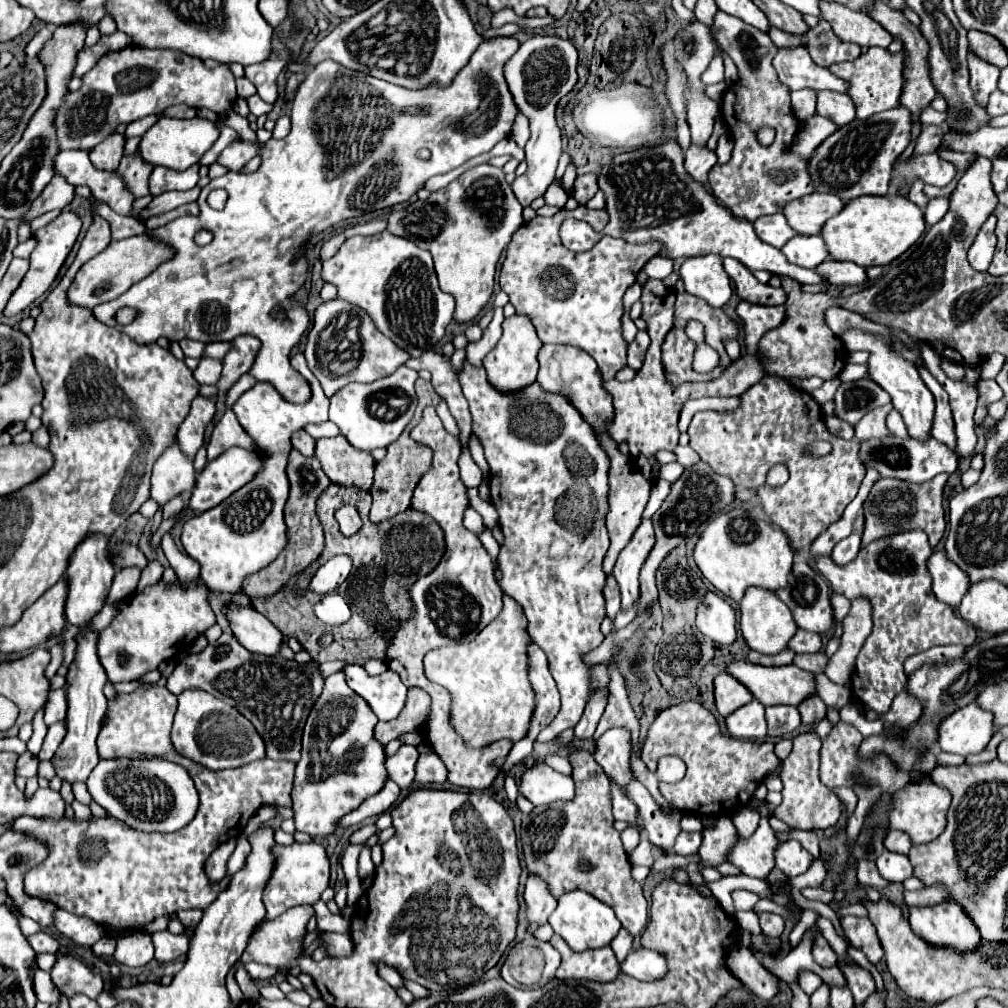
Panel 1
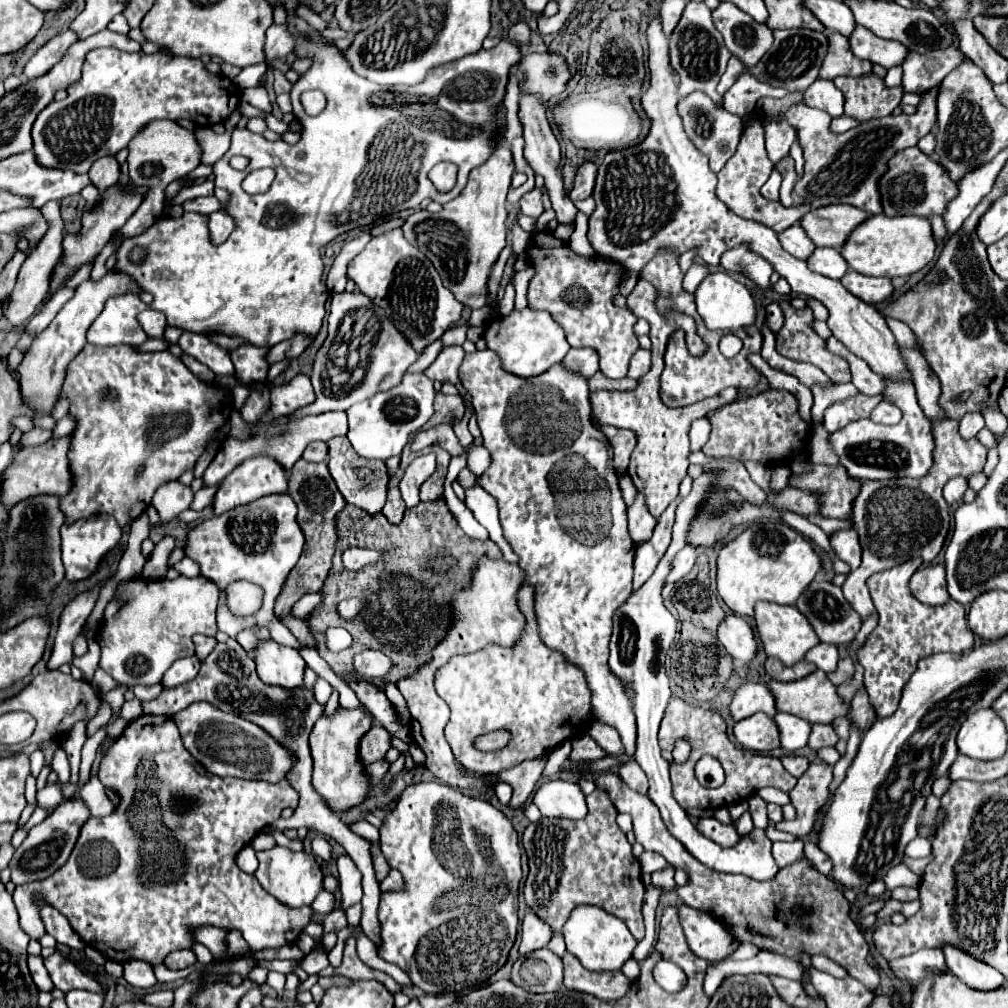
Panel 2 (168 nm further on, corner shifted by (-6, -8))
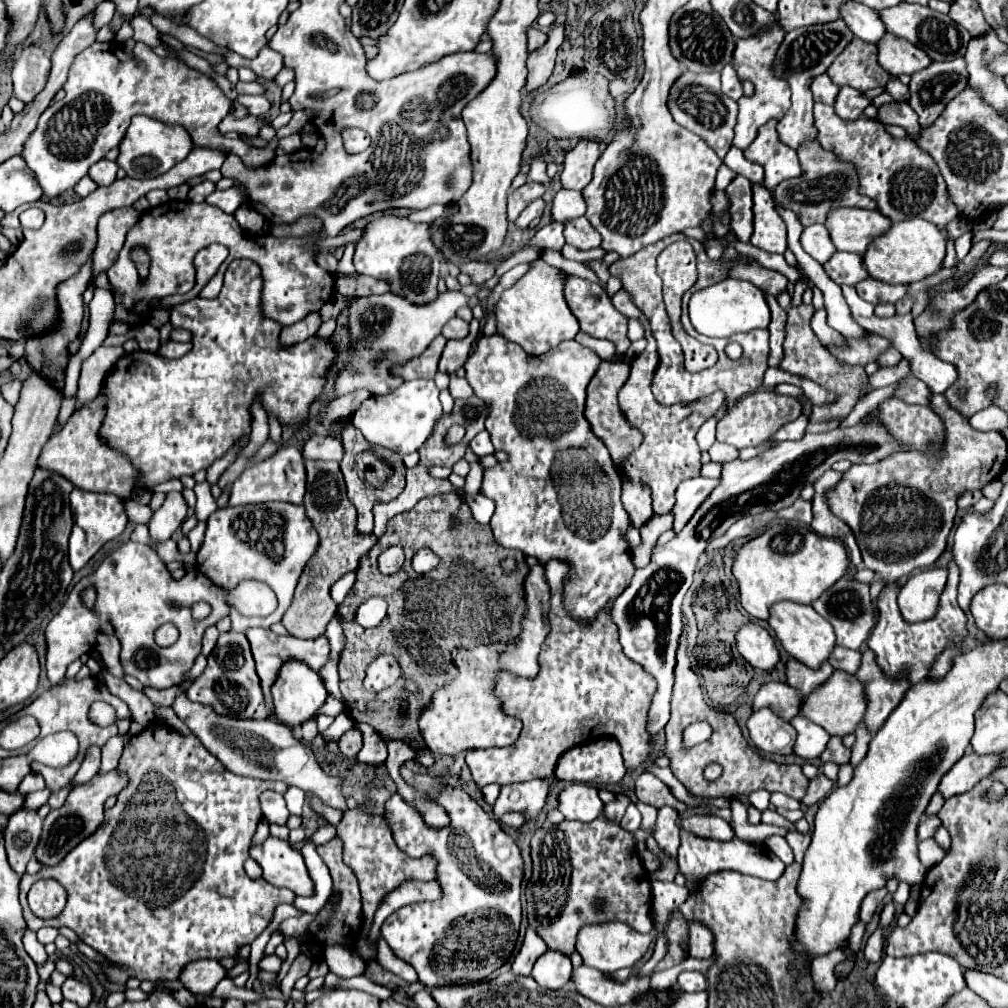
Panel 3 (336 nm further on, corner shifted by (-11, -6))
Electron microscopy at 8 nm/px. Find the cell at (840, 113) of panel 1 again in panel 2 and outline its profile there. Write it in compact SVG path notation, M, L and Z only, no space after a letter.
M817 79L815 83L811 83L809 89L803 95L803 103L807 107L815 107L815 109L821 109L821 111L829 113L831 117L845 115L845 97L833 85L833 81Z

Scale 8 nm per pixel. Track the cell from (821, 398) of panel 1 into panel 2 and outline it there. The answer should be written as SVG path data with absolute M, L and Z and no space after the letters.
M767 327L761 329L763 333L763 347L761 347L761 357L777 371L783 371L783 373L789 373L789 375L795 375L805 387L813 387L813 385L831 385L833 381L821 371L817 369L815 365L809 365L809 363L799 363L799 361L791 361L787 357L781 357L777 351L775 351L775 335L771 331L767 331Z

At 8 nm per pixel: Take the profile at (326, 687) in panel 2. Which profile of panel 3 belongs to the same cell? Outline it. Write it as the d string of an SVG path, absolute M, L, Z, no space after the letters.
M340 713L336 719L334 719L334 723L330 725L330 729L326 729L324 733L320 733L322 735L322 739L326 741L326 743L330 743L330 741L338 741L350 727L354 725L354 721L348 717L348 713Z

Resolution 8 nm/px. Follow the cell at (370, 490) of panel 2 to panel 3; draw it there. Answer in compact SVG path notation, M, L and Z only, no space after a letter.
M348 425L342 431L342 441L344 441L344 459L340 461L340 469L346 479L348 497L354 503L354 507L358 509L356 533L366 535L366 533L372 533L372 527L374 527L372 507L376 505L376 501L390 501L390 499L398 497L398 493L404 489L406 467L402 463L402 455L370 445L354 425Z

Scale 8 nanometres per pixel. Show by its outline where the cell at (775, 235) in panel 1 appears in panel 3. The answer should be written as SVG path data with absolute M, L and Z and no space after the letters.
M810 225L802 231L802 247L808 255L812 255L816 261L820 263L826 263L834 253L836 253L836 247L830 239L830 233L824 225Z

